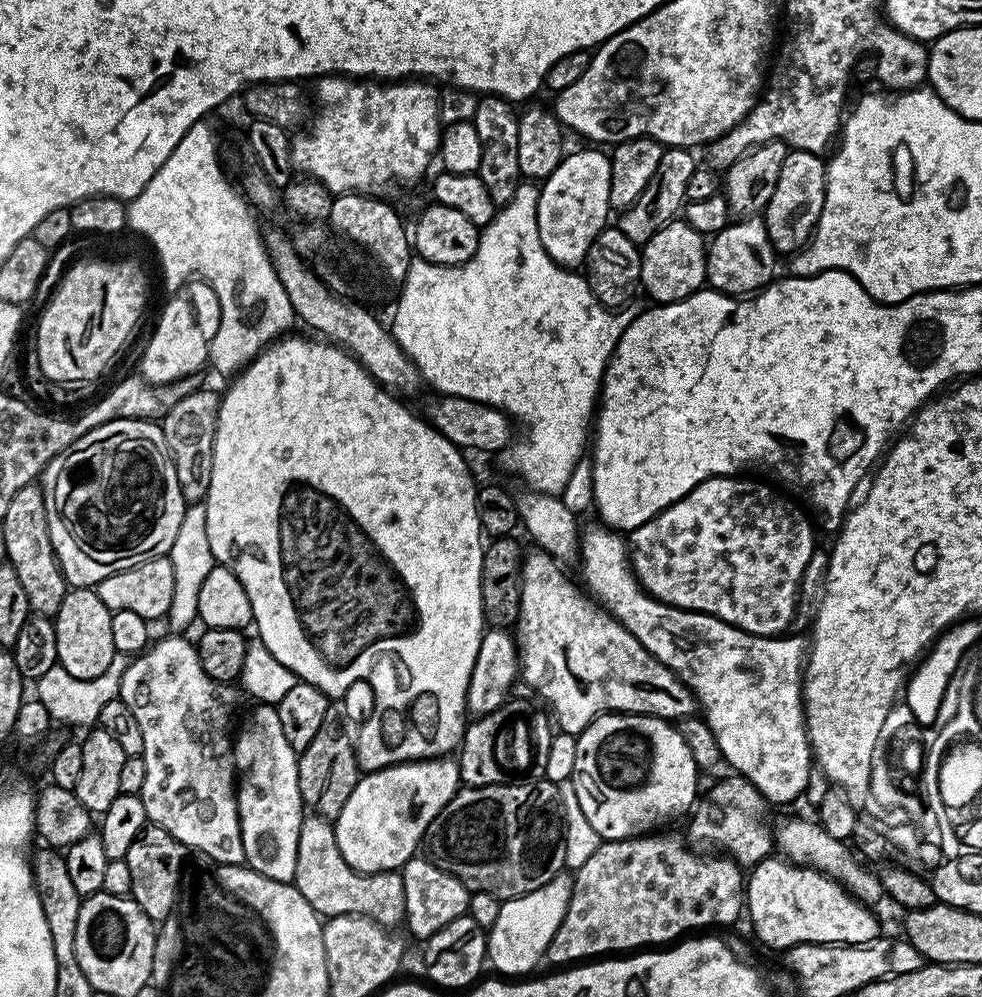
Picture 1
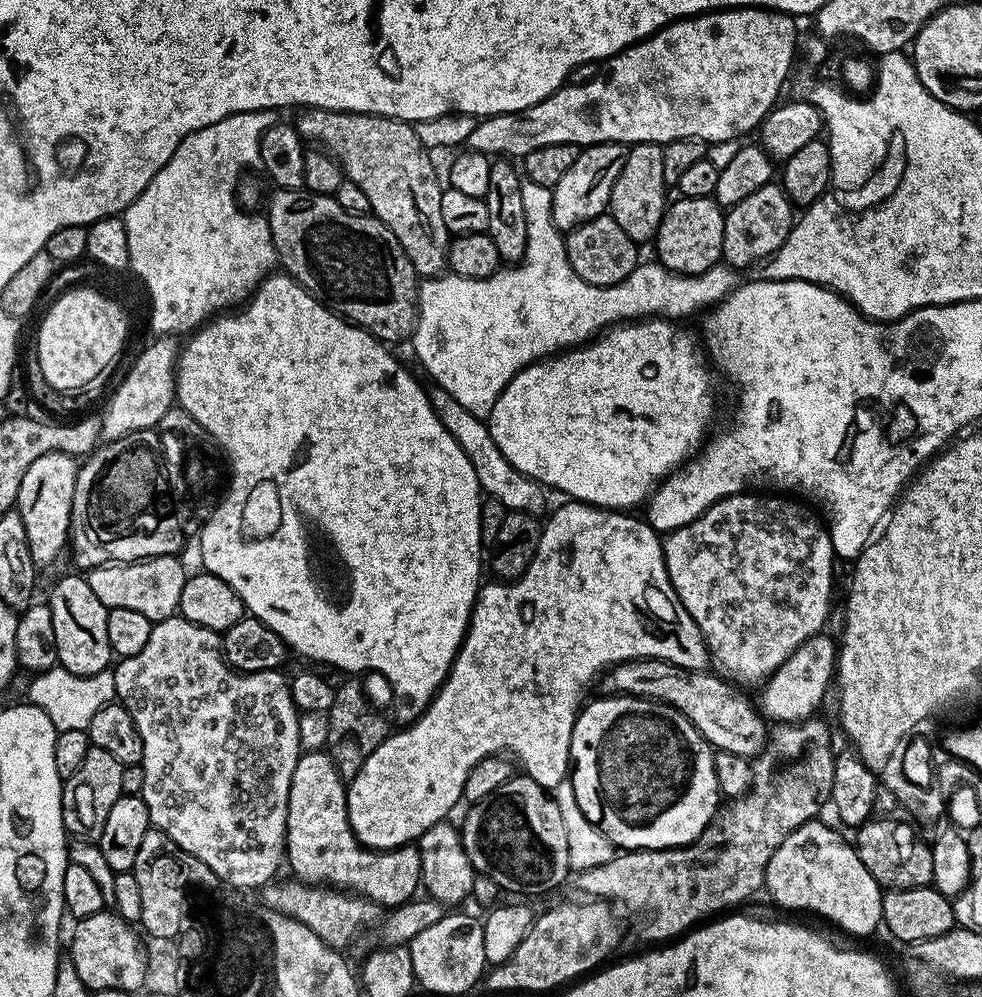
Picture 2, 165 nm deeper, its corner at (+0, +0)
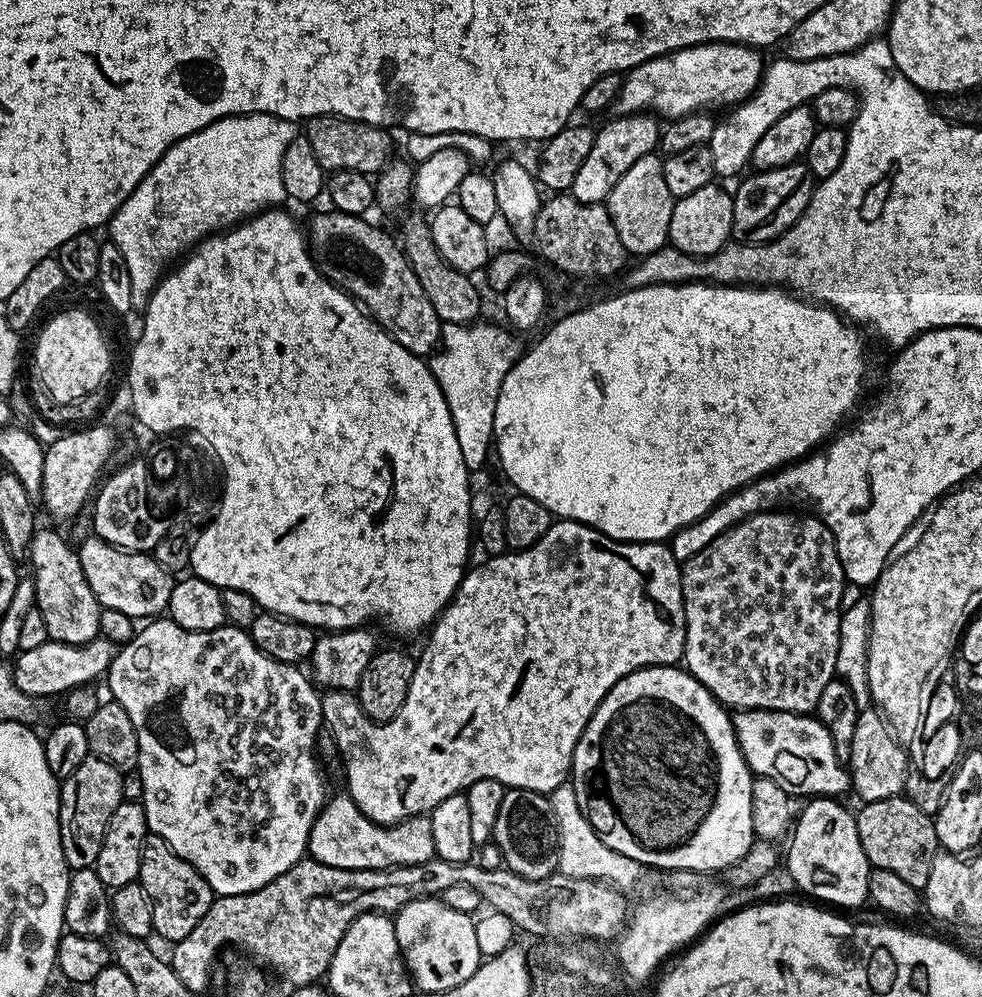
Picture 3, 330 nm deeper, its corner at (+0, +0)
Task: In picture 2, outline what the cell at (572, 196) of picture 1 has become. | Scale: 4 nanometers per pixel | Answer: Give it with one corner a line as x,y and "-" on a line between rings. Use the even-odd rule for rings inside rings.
590,144
580,151
578,158
574,158
574,166
570,166
570,170
566,170
562,179
551,188
554,226
567,234
578,225
605,215
610,190
614,190
614,182
618,182
618,174
622,174
627,157
628,148
622,144

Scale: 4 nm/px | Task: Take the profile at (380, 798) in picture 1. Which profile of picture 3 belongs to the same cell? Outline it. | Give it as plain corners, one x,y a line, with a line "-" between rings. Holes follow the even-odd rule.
557,519
533,548
509,550
503,556
485,559
485,564
469,567
464,573
452,602
441,612
427,633
428,645
416,660
414,678
408,687
406,702
393,720
377,722
365,714
352,692
325,691
322,696
322,720
336,739
336,748
344,755
344,772
348,775
347,795
375,824
401,824
412,816
431,813
446,798
463,793
482,778
494,778
508,788
525,788
552,793
569,779
578,738
586,730
594,710
608,691
622,678
639,668
676,666
683,661
686,642
686,618
680,581
681,561
674,558
667,543
629,544
627,540
611,540
596,528
576,520

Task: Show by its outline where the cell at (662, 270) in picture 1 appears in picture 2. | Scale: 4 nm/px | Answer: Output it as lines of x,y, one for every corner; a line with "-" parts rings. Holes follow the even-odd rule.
711,196
706,198
676,198
664,210
664,217
654,237
655,259
683,276
702,274
710,266
721,263
724,213

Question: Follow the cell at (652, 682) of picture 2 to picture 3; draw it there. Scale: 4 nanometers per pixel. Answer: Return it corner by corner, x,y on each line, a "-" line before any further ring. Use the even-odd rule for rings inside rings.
749,708
740,710
732,716
732,729
736,731
736,741
740,747
740,752
744,755
744,760
748,763
748,768
756,776
765,776
774,782
778,782
778,786
782,786
782,790
786,790
794,798
840,798
843,792
846,793
850,788
850,773
842,763
842,757
836,753
836,742
833,740
830,730
821,720
817,720
815,715
805,714
803,712
779,712
778,710
762,710
761,708

